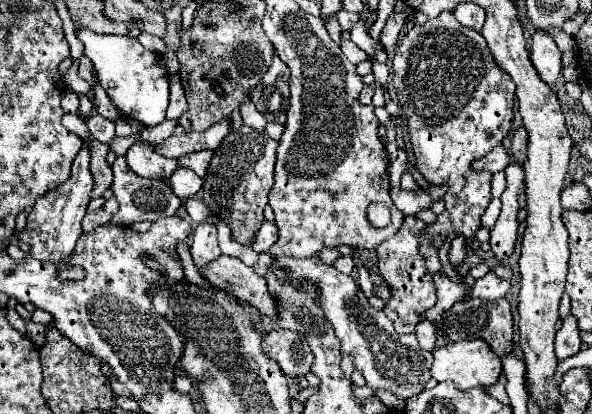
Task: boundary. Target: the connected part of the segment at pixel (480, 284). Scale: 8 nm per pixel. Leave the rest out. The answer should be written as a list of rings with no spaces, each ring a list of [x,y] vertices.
[[[489,270],[487,276],[475,282],[471,294],[473,298],[481,298],[481,300],[499,300],[509,292],[509,288],[511,288],[511,280],[503,280],[493,270]]]

